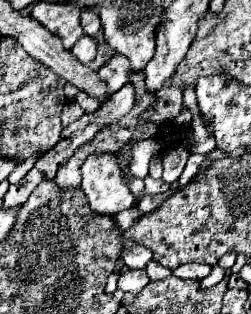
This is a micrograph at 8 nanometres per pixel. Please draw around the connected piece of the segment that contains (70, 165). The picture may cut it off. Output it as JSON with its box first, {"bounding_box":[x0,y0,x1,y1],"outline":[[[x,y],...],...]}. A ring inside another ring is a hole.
{"bounding_box":[56,145,86,189],"outline":[[[82,145],[60,169],[58,169],[58,175],[56,175],[56,181],[62,189],[68,189],[68,187],[78,187],[82,177],[80,177],[80,167],[82,163],[86,161],[86,145]]]}

